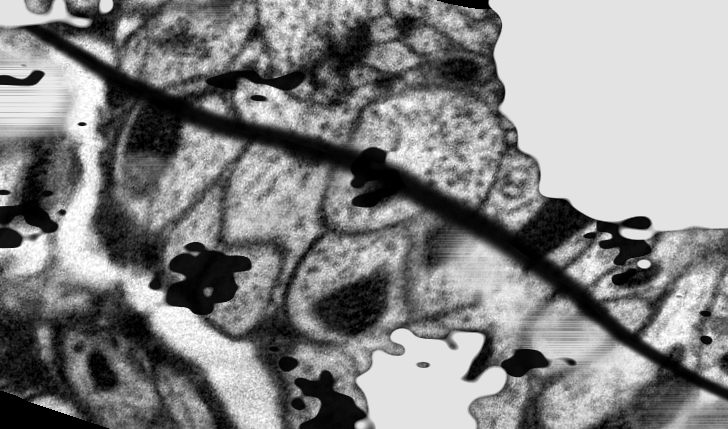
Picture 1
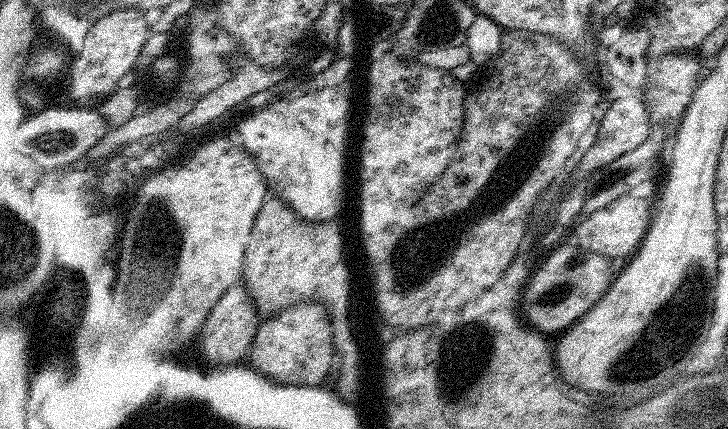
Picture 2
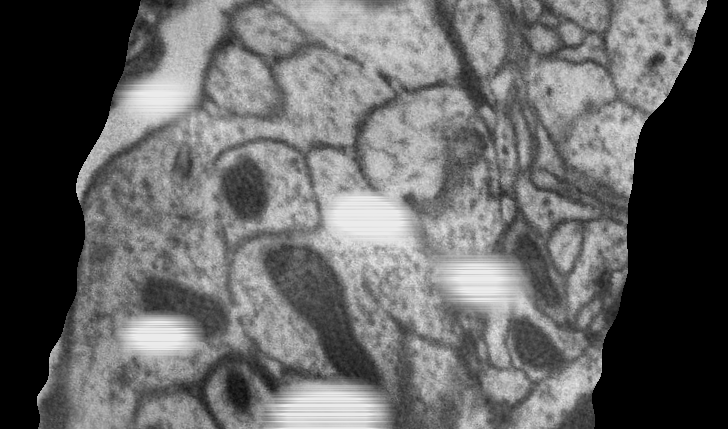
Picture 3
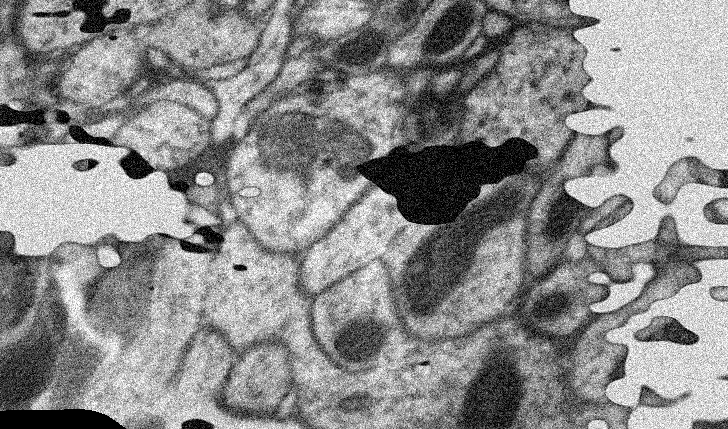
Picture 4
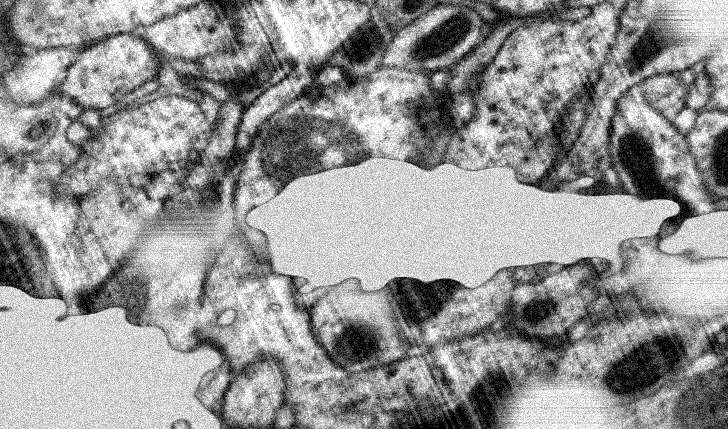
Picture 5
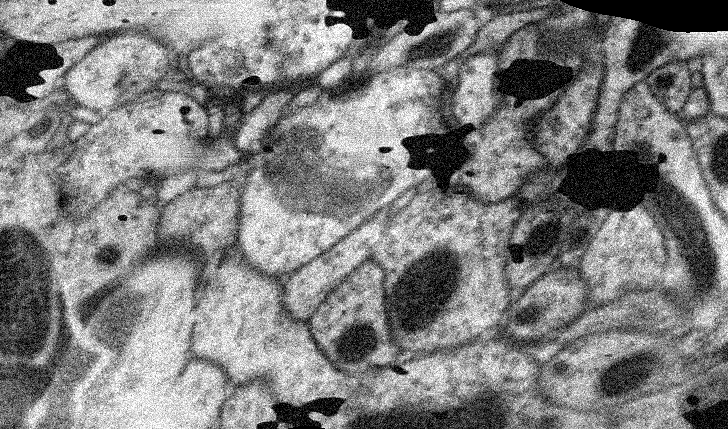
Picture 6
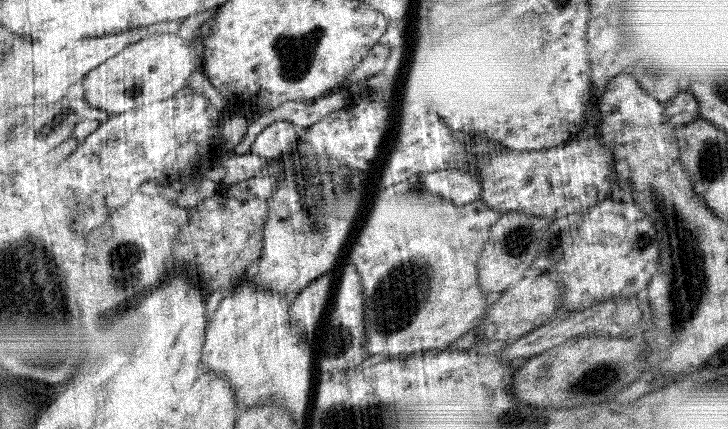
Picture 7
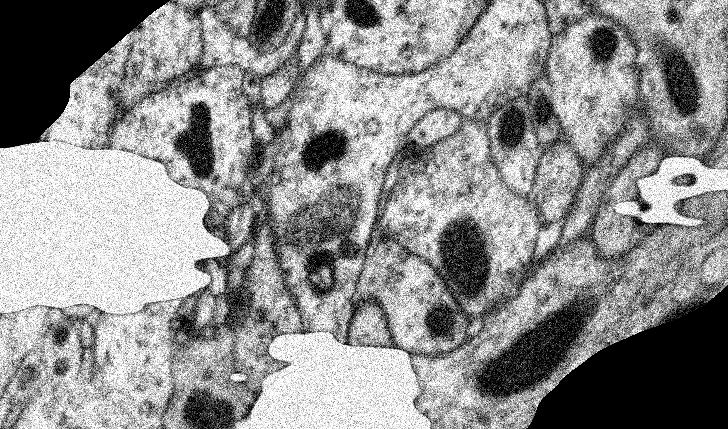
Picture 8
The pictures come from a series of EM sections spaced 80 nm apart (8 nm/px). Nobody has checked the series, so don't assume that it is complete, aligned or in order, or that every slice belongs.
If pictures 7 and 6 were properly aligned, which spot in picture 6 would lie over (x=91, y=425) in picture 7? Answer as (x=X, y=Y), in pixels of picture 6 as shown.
(x=76, y=423)

